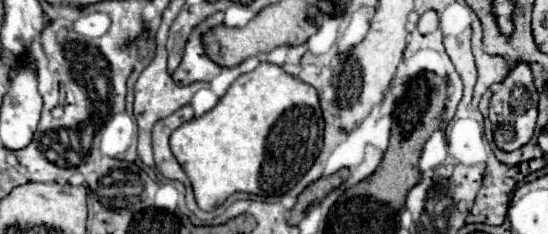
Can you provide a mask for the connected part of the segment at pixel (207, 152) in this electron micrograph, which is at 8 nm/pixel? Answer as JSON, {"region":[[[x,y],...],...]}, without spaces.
{"region":[[[263,61],[253,71],[239,75],[209,113],[175,129],[169,145],[191,181],[201,211],[217,209],[237,191],[253,195],[285,193],[309,171],[323,147],[317,91],[281,67]]]}

